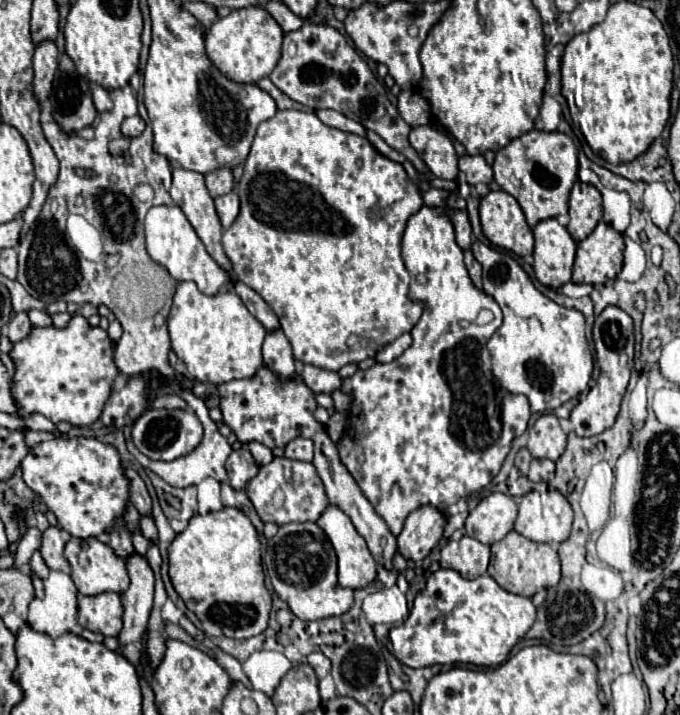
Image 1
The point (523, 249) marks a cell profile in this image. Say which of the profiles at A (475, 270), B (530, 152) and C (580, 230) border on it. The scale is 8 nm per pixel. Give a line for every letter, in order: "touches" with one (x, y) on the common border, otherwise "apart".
A: apart
B: touches (517, 202)
C: apart

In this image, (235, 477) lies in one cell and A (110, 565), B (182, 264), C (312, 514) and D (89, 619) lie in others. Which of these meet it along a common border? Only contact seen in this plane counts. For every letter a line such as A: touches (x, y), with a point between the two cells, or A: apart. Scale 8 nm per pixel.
A: apart
B: apart
C: touches (252, 478)
D: apart

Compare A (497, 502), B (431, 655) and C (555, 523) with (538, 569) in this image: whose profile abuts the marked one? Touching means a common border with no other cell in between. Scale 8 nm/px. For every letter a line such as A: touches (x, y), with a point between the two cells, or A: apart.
A: touches (500, 538)
B: touches (505, 589)
C: touches (533, 540)

